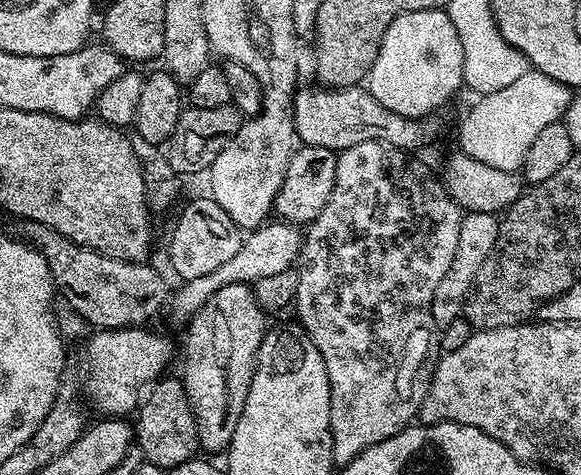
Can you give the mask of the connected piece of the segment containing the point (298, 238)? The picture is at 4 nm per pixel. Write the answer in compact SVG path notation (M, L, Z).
M265 222L258 228L253 228L241 239L240 249L238 254L234 254L234 258L230 258L222 266L218 266L218 270L213 270L210 274L202 274L202 278L194 278L193 280L183 281L179 286L180 289L175 289L174 304L176 300L176 312L183 318L190 318L195 314L202 305L208 301L218 290L222 290L222 286L230 286L231 284L247 284L255 285L257 282L266 282L271 275L280 273L281 270L293 267L300 258L300 245L302 243L302 232L297 225L287 222Z

